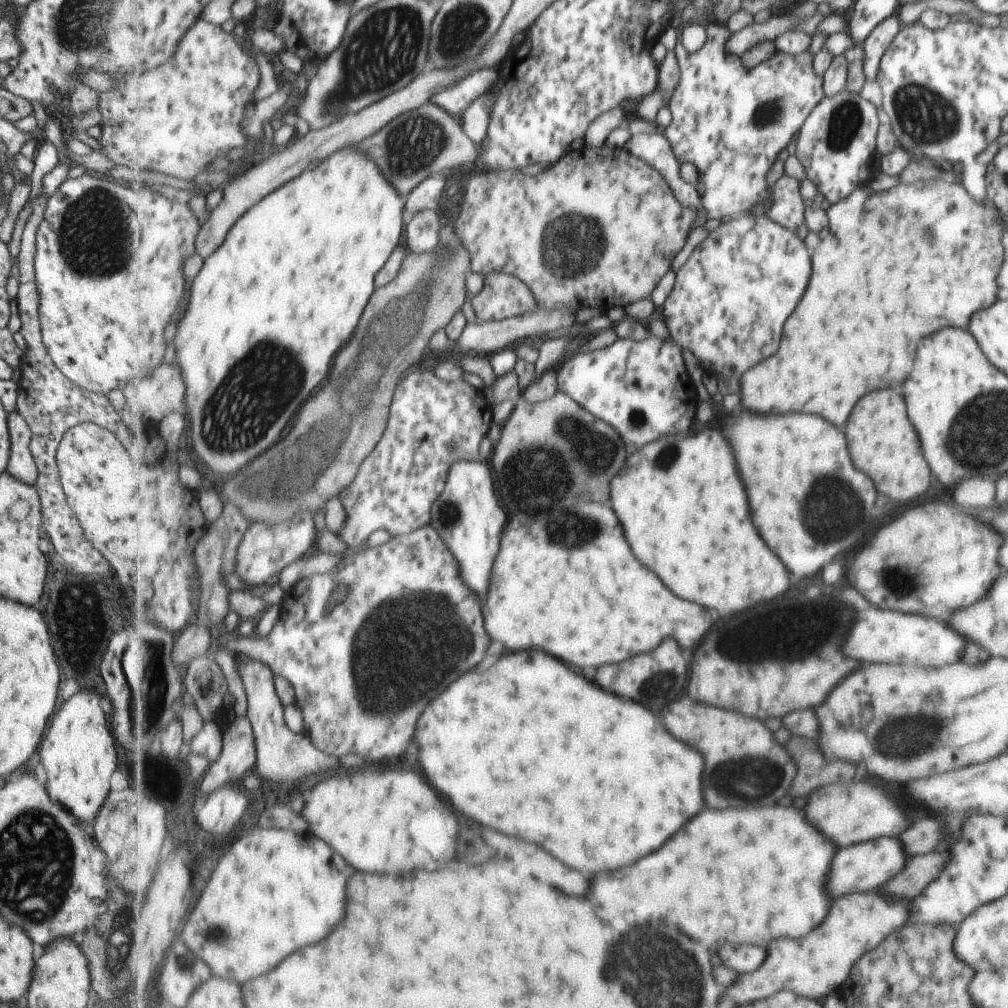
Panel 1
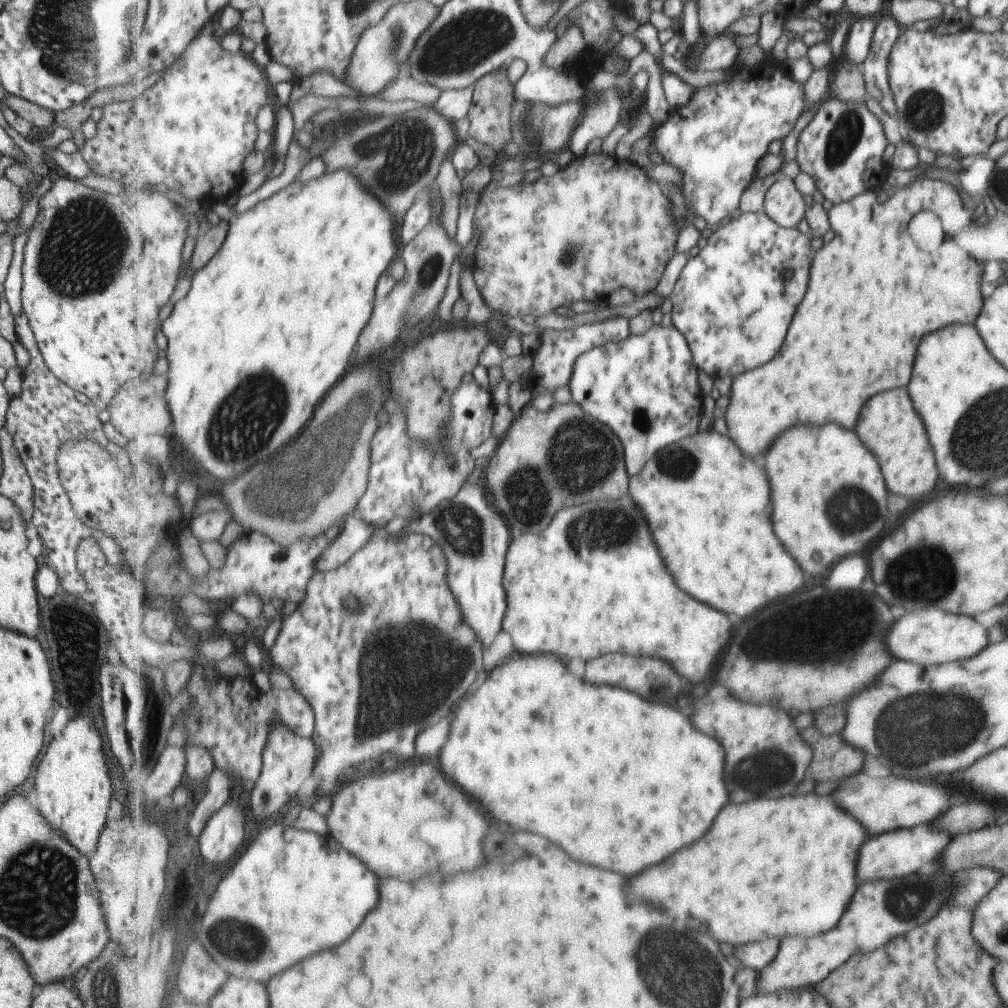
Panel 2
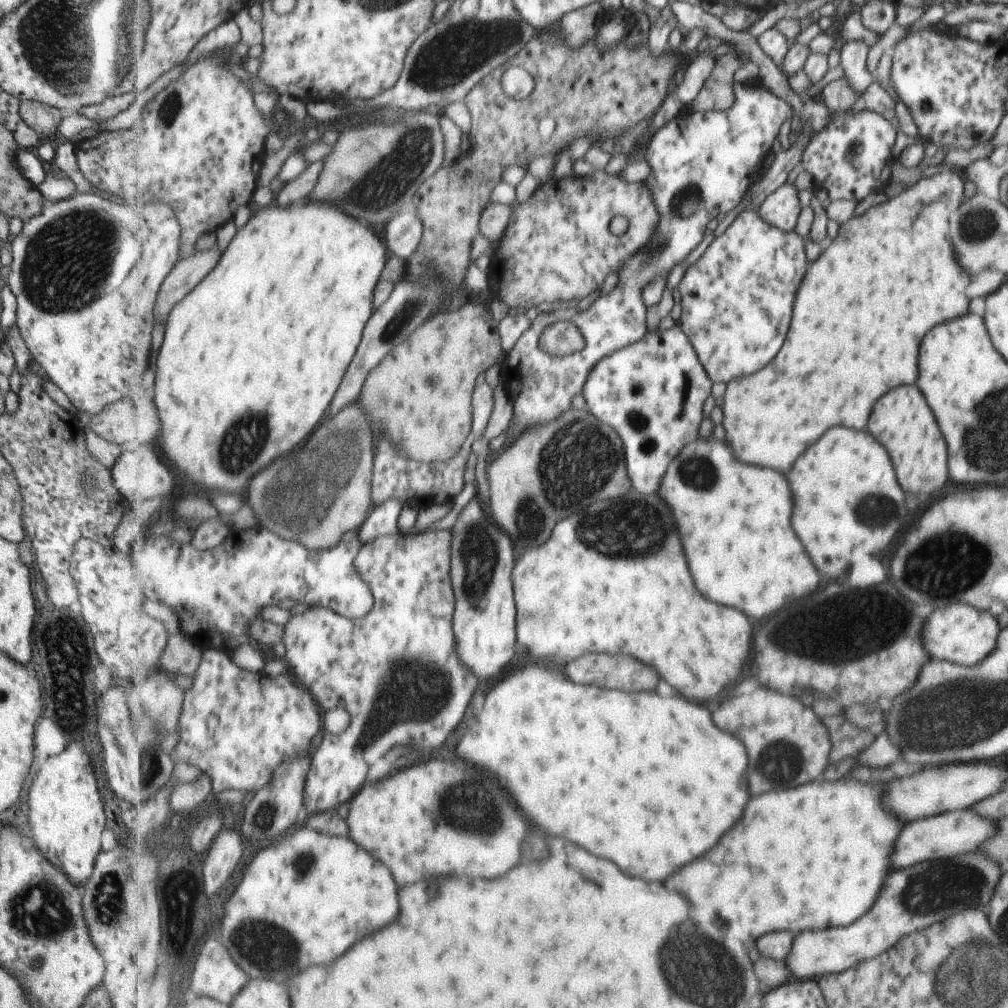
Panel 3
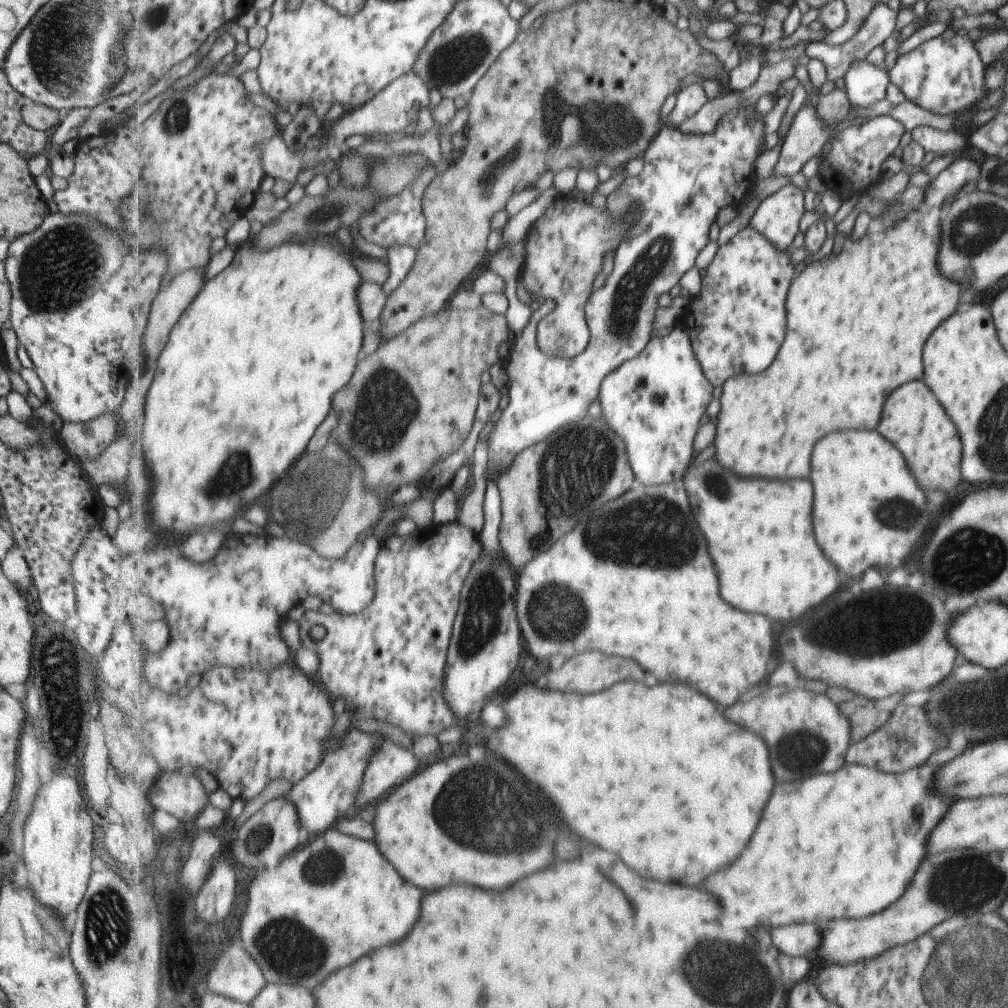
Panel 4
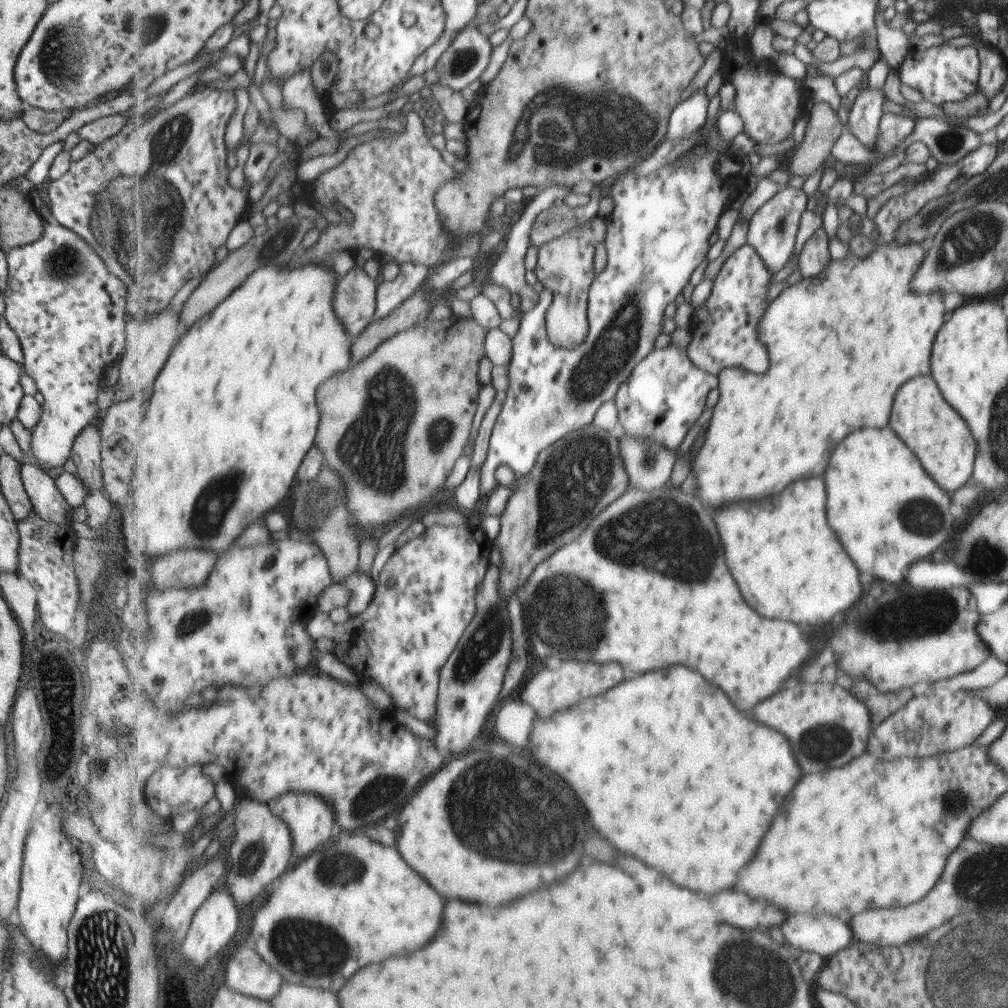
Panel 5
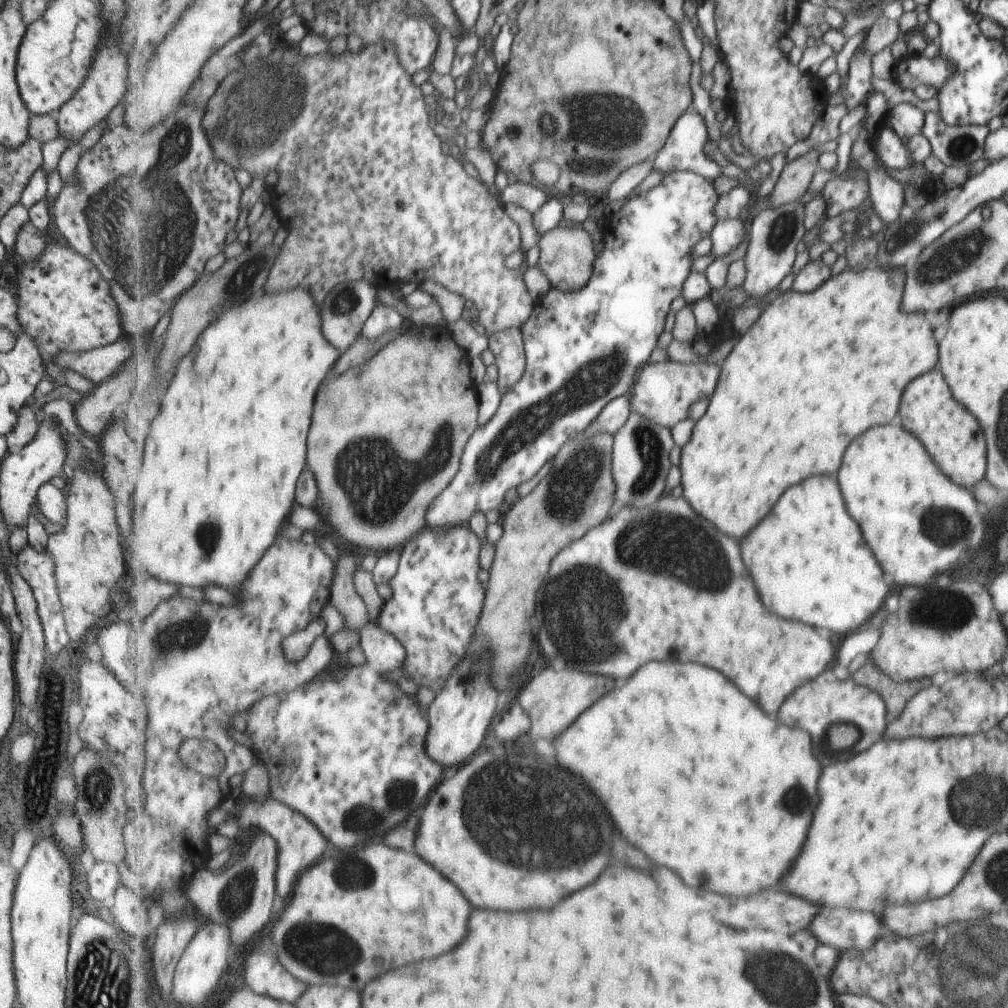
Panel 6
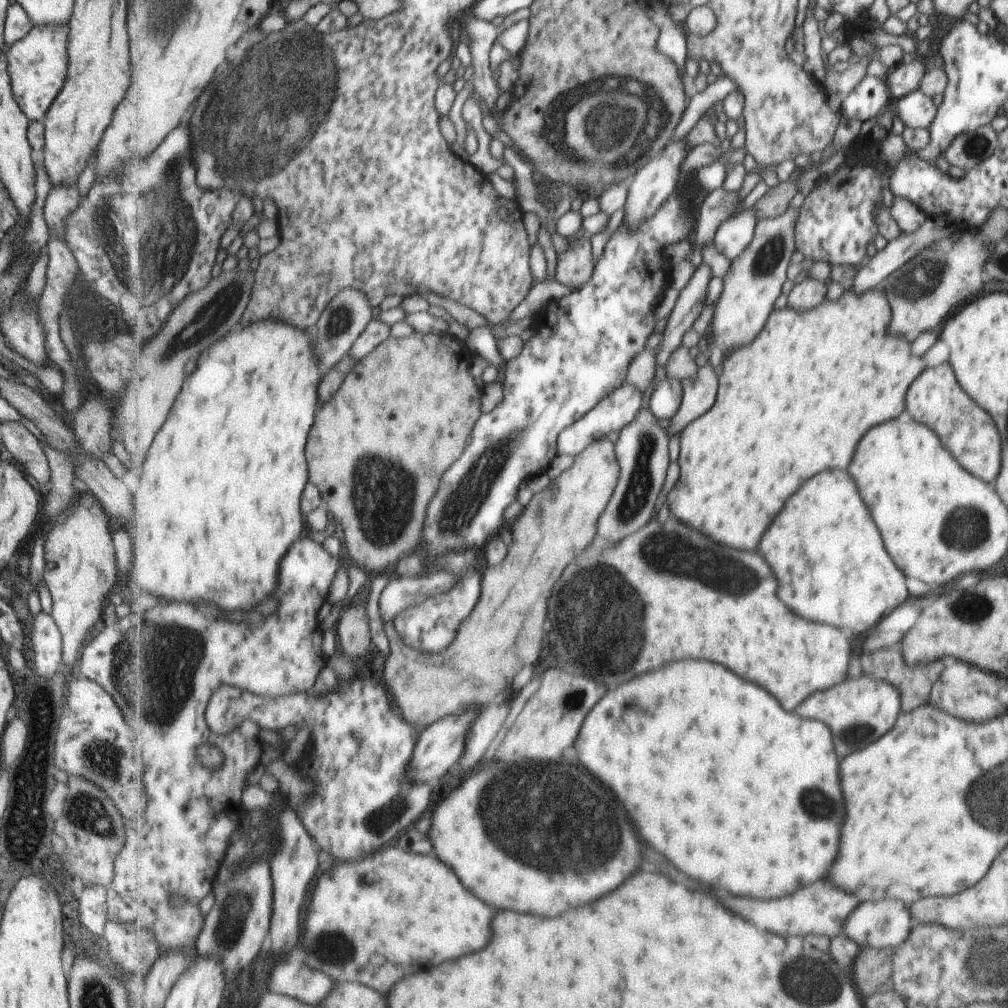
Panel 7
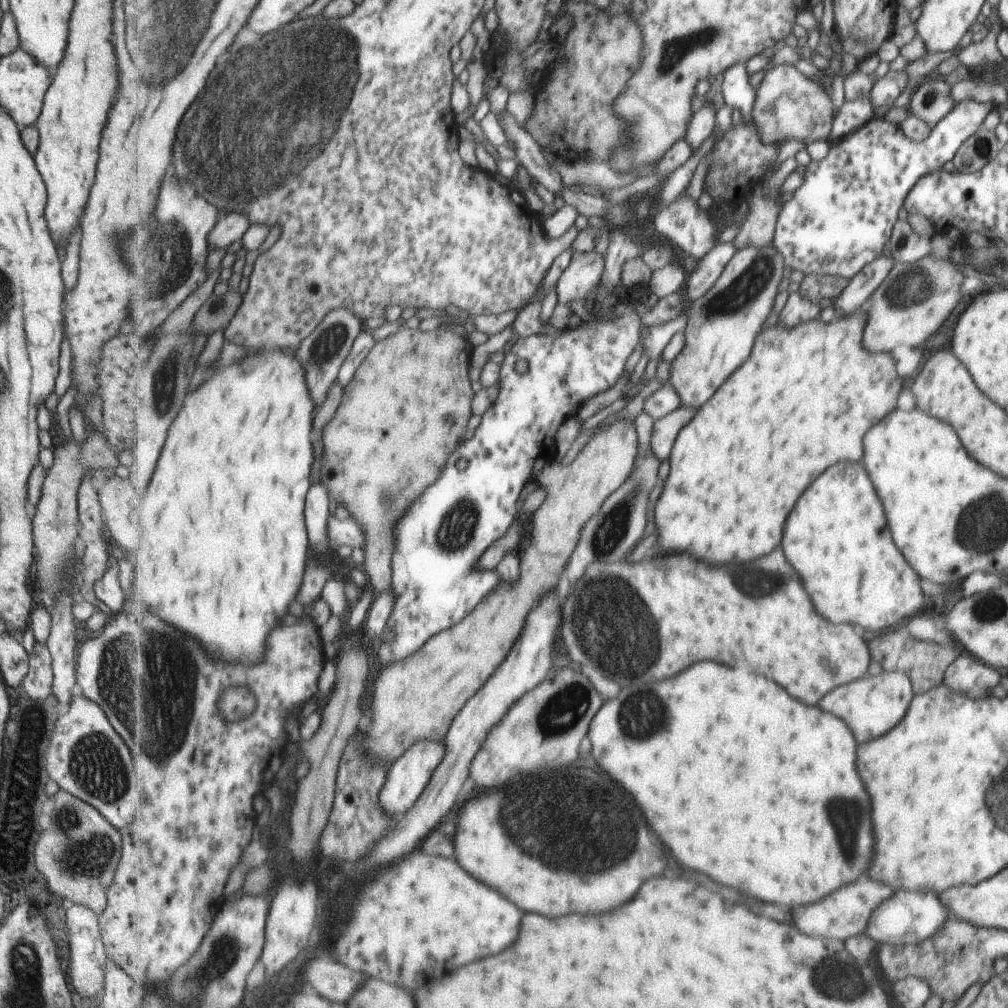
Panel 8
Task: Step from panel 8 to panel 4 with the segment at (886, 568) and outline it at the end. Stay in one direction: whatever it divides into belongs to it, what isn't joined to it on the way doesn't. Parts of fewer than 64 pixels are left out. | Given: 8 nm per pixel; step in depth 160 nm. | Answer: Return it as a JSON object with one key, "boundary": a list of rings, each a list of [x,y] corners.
{"boundary":[[[715,456],[700,464],[692,463],[683,478],[688,495],[693,498],[693,510],[697,512],[697,522],[713,548],[713,560],[717,560],[717,570],[721,572],[721,596],[735,608],[745,612],[757,612],[779,622],[797,620],[801,614],[823,602],[837,588],[835,564],[826,556],[813,540],[811,524],[812,484],[807,479],[749,480],[725,472]]]}

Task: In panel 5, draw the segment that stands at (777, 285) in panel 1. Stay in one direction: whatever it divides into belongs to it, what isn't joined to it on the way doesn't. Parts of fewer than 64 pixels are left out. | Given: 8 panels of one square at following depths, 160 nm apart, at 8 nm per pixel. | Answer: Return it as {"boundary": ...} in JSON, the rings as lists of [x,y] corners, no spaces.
{"boundary":[[[746,242],[736,250],[722,265],[721,270],[714,278],[711,296],[703,306],[698,306],[694,311],[692,324],[688,331],[692,334],[692,341],[688,346],[689,358],[702,369],[715,376],[728,368],[744,368],[752,373],[765,374],[769,370],[768,346],[760,339],[760,322],[768,311],[771,302],[767,298],[769,286],[771,286],[772,272],[764,263],[757,249]]]}

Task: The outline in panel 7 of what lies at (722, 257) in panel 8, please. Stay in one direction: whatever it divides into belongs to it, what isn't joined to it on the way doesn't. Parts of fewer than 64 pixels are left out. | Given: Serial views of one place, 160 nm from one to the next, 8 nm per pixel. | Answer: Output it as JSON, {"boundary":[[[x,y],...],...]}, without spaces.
{"boundary":[[[753,206],[749,210],[735,214],[727,222],[723,222],[714,242],[717,242],[717,246],[727,246],[727,250],[729,250],[729,246],[733,246],[733,250],[735,250],[734,258],[737,258],[753,241],[757,224],[757,214],[755,214]]]}

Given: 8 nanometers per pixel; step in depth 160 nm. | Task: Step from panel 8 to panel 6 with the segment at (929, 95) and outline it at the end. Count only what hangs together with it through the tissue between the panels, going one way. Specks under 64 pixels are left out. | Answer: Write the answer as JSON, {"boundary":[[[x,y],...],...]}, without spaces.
{"boundary":[[[898,103],[887,112],[885,125],[888,126],[901,140],[907,140],[918,135],[923,124],[921,110],[909,103]]]}

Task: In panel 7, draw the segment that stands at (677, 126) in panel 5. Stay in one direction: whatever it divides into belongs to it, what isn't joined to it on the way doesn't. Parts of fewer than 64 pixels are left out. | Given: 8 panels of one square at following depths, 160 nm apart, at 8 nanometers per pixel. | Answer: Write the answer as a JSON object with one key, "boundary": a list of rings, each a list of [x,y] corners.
{"boundary":[[[687,139],[673,140],[667,144],[663,153],[659,157],[653,158],[639,173],[629,180],[628,202],[624,210],[624,219],[622,224],[627,224],[629,228],[637,228],[641,222],[653,218],[657,214],[657,210],[669,200],[669,196],[674,194],[681,182],[681,166],[689,156],[689,146]]]}

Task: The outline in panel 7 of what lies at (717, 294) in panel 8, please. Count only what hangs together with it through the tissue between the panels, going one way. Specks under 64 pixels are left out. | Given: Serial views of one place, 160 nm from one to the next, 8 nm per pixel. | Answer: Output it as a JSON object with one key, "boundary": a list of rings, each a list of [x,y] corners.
{"boundary":[[[789,208],[783,216],[779,216],[779,218],[763,218],[763,220],[758,220],[758,224],[756,225],[756,232],[753,241],[747,249],[741,254],[737,256],[737,258],[732,258],[732,268],[731,272],[729,272],[728,276],[725,276],[724,282],[724,290],[721,294],[719,300],[716,301],[715,304],[715,312],[713,312],[713,320],[711,320],[710,334],[715,334],[713,338],[709,338],[709,347],[708,347],[708,361],[711,363],[713,368],[720,370],[724,366],[724,362],[733,354],[733,352],[737,352],[739,348],[745,348],[745,346],[751,346],[753,344],[753,340],[757,340],[757,336],[759,336],[766,328],[769,316],[774,312],[773,306],[775,306],[775,302],[777,302],[777,297],[781,296],[781,290],[783,290],[783,284],[787,282],[787,270],[789,270],[789,266],[791,266],[791,258],[793,258],[793,254],[796,251],[796,229],[797,229],[797,208]]]}

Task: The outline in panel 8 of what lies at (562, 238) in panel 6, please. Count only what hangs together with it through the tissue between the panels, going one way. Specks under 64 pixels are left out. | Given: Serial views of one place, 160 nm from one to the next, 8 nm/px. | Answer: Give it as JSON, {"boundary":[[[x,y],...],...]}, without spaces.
{"boundary":[[[577,251],[562,272],[556,286],[558,303],[568,305],[572,300],[585,300],[601,284],[606,257],[600,252]]]}

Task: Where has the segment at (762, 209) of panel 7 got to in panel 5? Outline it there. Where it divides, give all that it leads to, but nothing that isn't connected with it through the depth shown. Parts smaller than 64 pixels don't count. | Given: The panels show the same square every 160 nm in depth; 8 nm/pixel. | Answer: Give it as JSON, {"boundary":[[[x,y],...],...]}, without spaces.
{"boundary":[[[813,102],[803,138],[796,146],[789,170],[797,176],[807,177],[830,154],[833,143],[843,129],[836,112],[825,102]]]}

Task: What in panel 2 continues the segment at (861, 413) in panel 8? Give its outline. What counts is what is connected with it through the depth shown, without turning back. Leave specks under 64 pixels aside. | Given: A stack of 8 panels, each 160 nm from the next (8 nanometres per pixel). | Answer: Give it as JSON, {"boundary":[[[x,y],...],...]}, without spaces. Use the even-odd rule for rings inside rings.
{"boundary":[[[873,206],[873,220],[869,214],[869,222],[863,224],[857,234],[853,236],[837,236],[823,243],[813,255],[813,280],[809,280],[809,296],[797,308],[797,316],[793,320],[793,328],[789,328],[789,336],[785,348],[781,348],[781,356],[775,356],[769,364],[744,372],[733,378],[731,387],[730,404],[725,412],[727,428],[731,430],[729,436],[741,444],[741,450],[747,455],[757,458],[755,454],[763,454],[769,446],[783,436],[789,428],[801,424],[827,424],[835,422],[843,428],[852,429],[859,408],[869,397],[881,390],[901,388],[906,386],[907,376],[911,378],[911,364],[917,342],[937,330],[953,323],[973,325],[977,314],[980,314],[981,270],[983,264],[975,262],[969,254],[953,246],[951,237],[945,236],[937,256],[919,250],[906,231],[907,222],[897,220],[897,208],[891,206],[885,210]],[[873,294],[883,294],[885,300],[881,304]],[[857,318],[871,320],[873,328],[857,328]]]}

